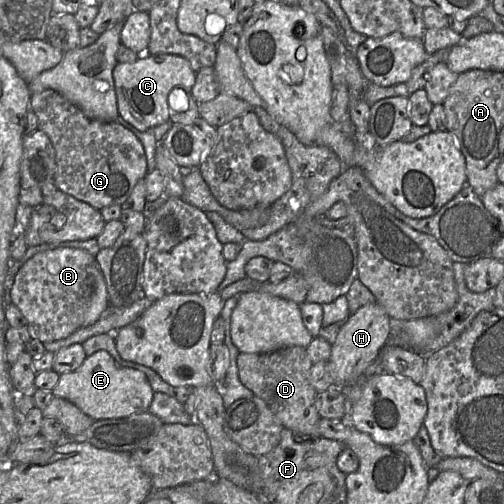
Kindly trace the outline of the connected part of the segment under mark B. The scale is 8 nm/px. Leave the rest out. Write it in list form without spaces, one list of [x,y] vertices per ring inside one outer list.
[[[67,247],[38,252],[21,266],[10,299],[28,322],[31,339],[42,343],[58,341],[82,327],[97,268],[95,257],[87,251]]]

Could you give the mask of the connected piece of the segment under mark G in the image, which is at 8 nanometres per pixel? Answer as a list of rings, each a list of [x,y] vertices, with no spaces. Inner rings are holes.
[[[53,89],[31,94],[29,106],[37,117],[38,129],[49,137],[54,147],[54,184],[58,190],[101,210],[110,205],[122,205],[137,182],[146,177],[147,157],[143,144],[117,121],[89,118]]]

